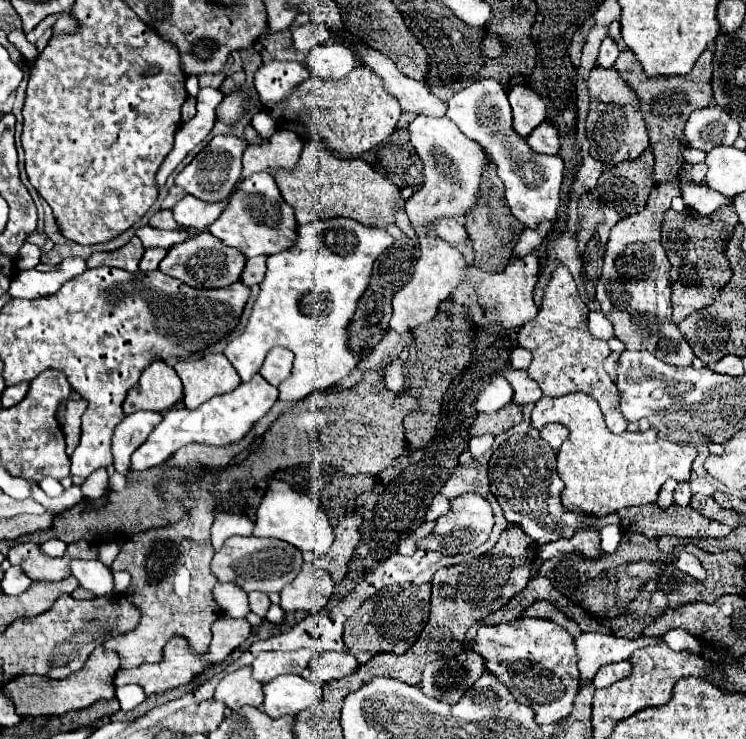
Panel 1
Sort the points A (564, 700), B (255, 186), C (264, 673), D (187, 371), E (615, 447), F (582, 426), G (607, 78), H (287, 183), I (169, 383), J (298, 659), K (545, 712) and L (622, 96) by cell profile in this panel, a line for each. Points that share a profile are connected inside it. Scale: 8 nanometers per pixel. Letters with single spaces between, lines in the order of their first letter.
A K
B
C J
D
E F
G L
H
I

